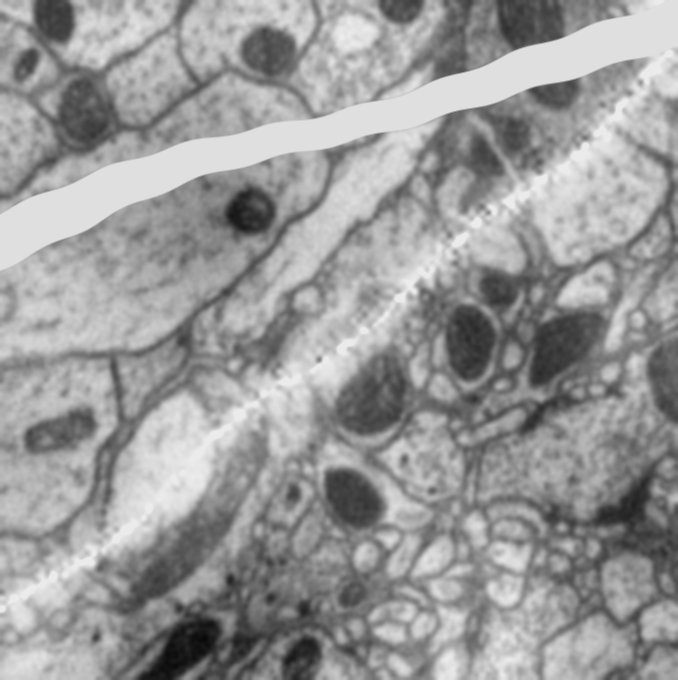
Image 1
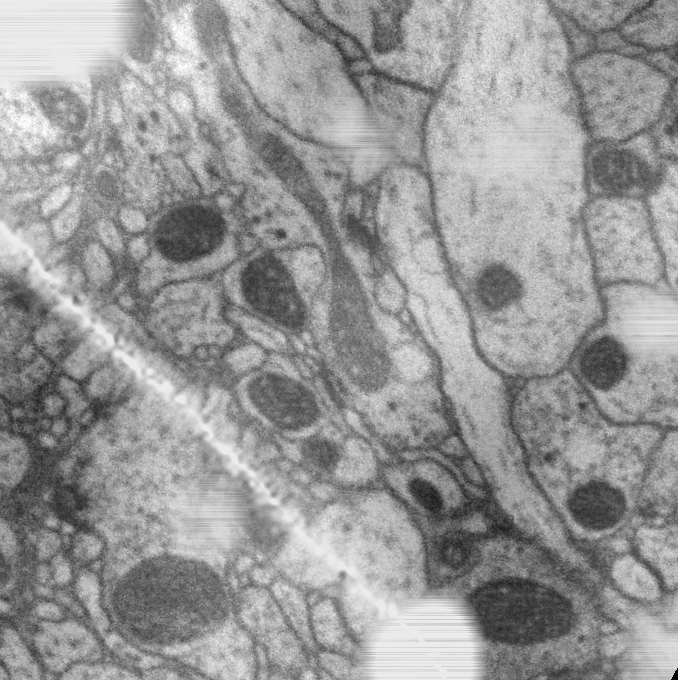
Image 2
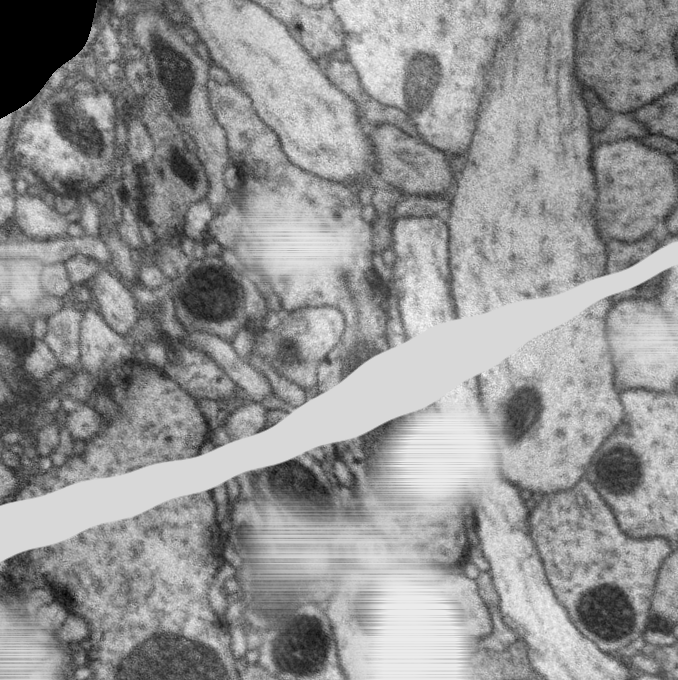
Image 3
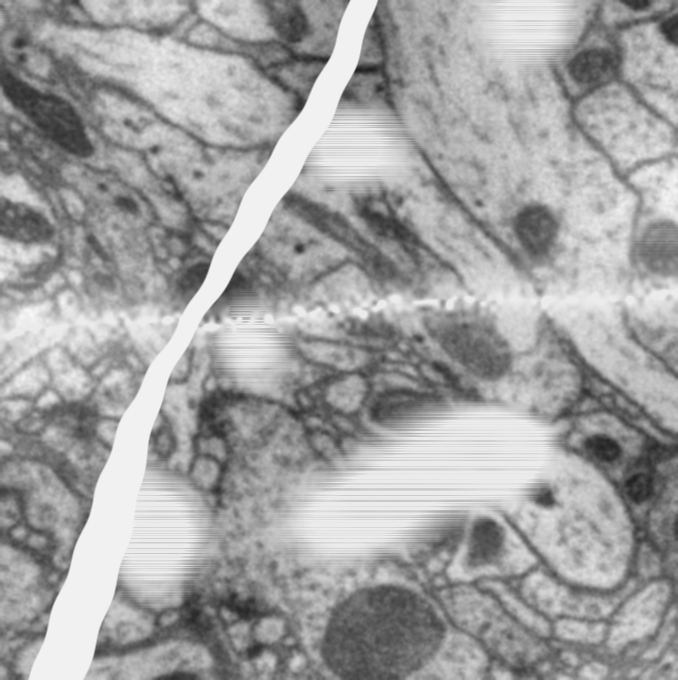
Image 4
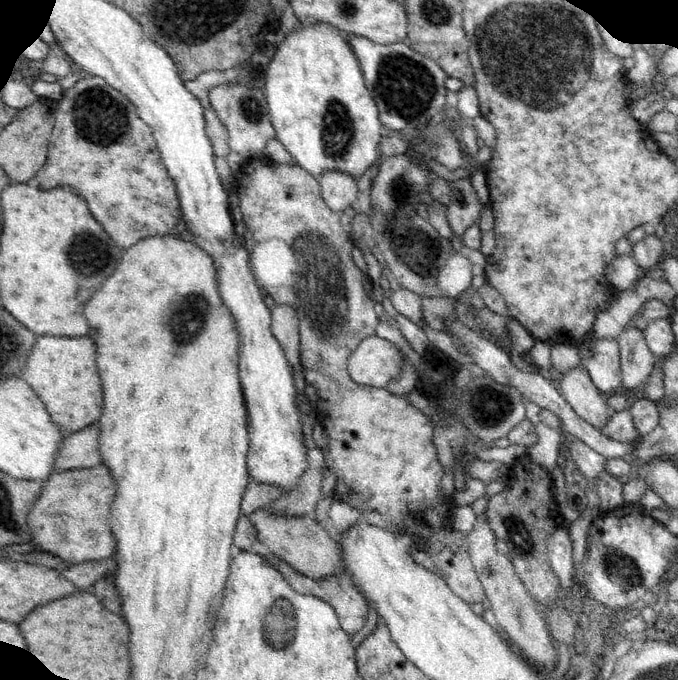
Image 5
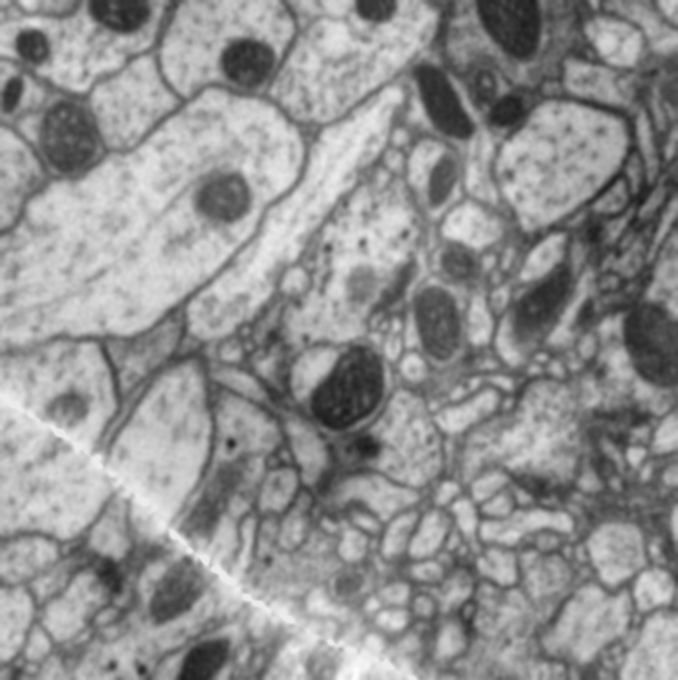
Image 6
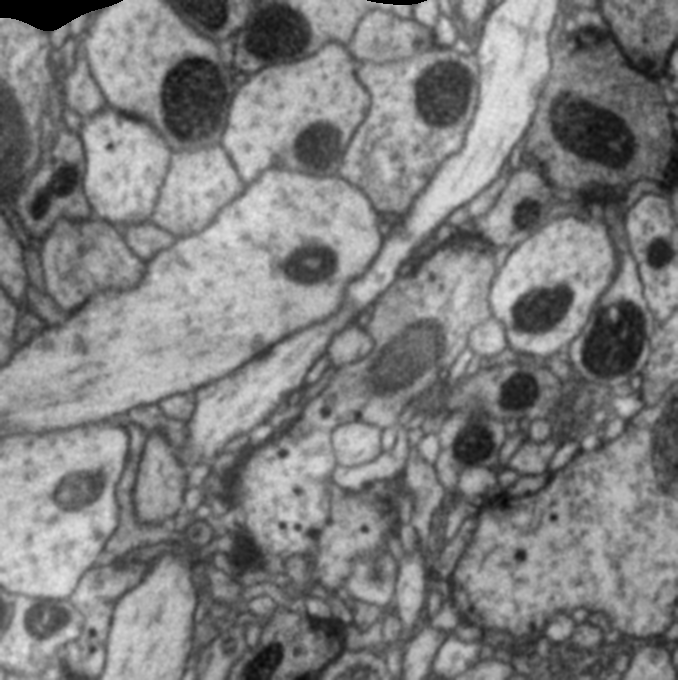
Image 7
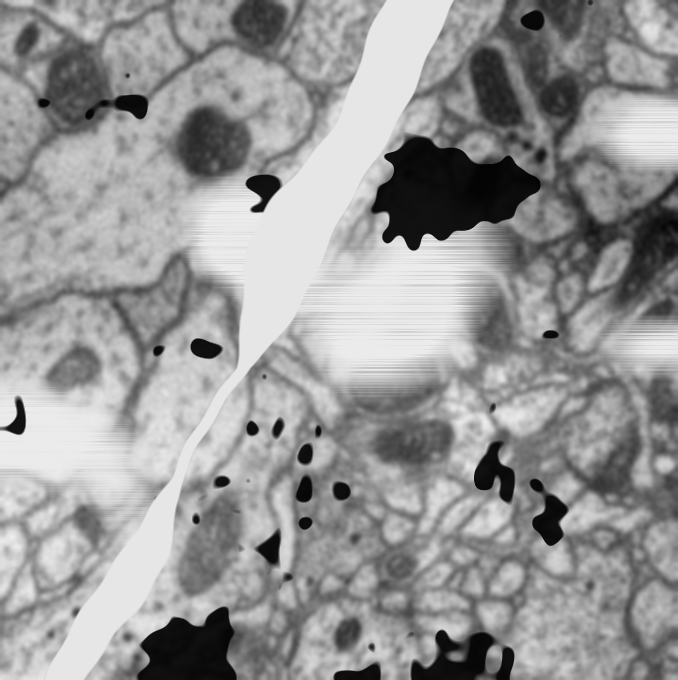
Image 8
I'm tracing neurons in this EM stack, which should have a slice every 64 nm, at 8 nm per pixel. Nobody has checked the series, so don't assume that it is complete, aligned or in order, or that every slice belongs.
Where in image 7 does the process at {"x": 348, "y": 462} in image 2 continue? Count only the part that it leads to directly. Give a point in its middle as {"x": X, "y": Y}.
{"x": 489, "y": 340}

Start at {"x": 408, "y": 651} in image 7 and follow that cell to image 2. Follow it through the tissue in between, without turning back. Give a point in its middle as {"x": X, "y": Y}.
{"x": 100, "y": 267}

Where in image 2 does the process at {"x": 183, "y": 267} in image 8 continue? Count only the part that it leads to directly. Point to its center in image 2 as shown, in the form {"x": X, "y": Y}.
{"x": 399, "y": 109}

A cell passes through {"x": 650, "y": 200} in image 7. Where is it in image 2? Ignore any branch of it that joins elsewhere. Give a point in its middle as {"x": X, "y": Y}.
{"x": 327, "y": 633}

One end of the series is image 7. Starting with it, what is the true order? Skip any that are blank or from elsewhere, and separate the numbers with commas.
7, 5, 3, 4, 2, 1, 6, 8

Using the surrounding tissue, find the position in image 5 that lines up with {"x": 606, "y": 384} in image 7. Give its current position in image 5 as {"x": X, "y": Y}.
{"x": 439, "y": 112}

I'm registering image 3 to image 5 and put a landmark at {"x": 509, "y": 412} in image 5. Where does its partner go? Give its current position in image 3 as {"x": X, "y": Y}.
{"x": 185, "y": 287}

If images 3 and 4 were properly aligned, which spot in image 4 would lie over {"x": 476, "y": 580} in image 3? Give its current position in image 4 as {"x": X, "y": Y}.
{"x": 612, "y": 412}

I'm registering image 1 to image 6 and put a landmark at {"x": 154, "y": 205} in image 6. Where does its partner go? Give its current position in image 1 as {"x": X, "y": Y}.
{"x": 173, "y": 214}

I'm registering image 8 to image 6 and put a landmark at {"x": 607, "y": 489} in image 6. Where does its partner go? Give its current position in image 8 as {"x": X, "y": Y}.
{"x": 670, "y": 491}

